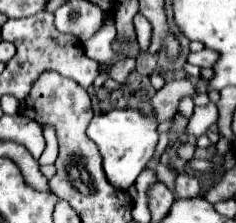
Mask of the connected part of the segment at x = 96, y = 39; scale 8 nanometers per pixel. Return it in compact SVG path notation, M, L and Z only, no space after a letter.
M112 17L106 20L104 26L84 44L84 52L89 58L104 64L122 60L125 55L114 52L111 46L116 34L115 19Z

